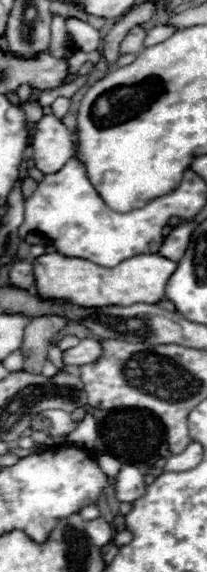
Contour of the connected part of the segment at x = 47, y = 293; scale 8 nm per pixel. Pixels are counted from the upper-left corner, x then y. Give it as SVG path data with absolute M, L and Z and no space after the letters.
M58 252L54 254L42 254L34 260L34 274L36 274L36 286L38 292L44 298L64 298L68 302L80 304L80 306L130 306L130 304L158 304L166 298L164 288L168 278L176 270L176 262L160 256L160 254L140 254L134 258L128 258L120 262L114 268L106 268L100 264L94 264L84 258L68 258Z

